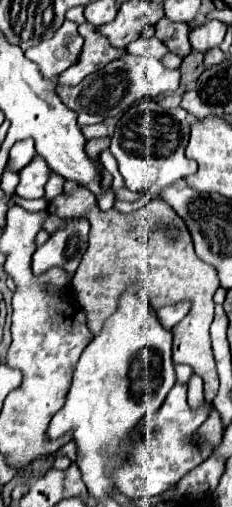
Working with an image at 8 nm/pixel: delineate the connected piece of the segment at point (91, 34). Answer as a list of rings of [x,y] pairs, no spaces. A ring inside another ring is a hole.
[[[84,22],[82,26],[78,26],[78,32],[84,38],[82,56],[78,58],[78,64],[74,64],[74,68],[68,68],[58,78],[60,84],[76,86],[88,74],[104,68],[110,60],[118,60],[124,54],[124,50],[118,50],[118,48],[110,46],[110,42],[106,40],[106,36],[102,36],[96,30],[96,26],[90,24],[90,22]]]

